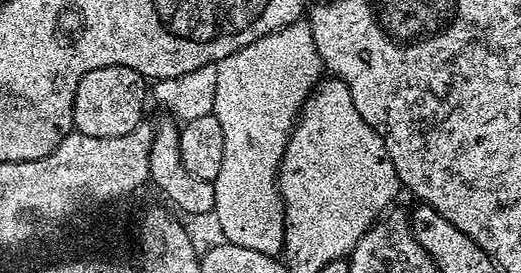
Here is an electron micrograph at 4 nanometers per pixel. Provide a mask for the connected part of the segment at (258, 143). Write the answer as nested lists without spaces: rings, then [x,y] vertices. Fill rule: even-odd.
[[[298,21],[251,41],[251,45],[231,53],[231,57],[223,57],[215,66],[217,80],[212,114],[223,125],[223,166],[219,168],[219,177],[212,180],[215,189],[212,214],[217,215],[217,223],[225,234],[224,242],[277,257],[285,250],[285,206],[277,184],[277,168],[281,166],[289,132],[297,126],[305,100],[323,78],[319,49],[308,22]]]

